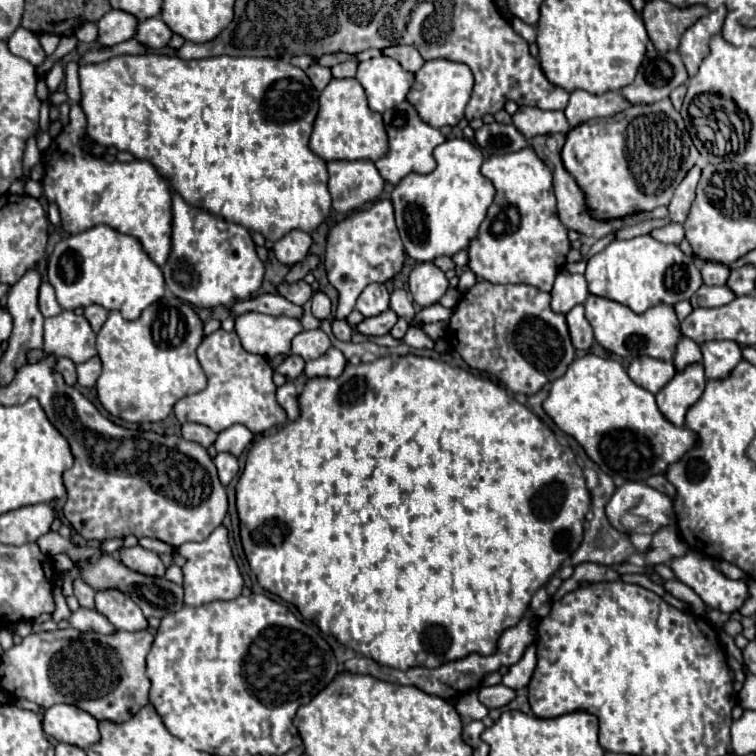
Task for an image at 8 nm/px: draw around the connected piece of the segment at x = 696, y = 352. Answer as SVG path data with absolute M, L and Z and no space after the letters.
M683 337L681 343L677 345L677 353L675 353L675 359L673 359L675 367L685 369L687 365L697 363L697 361L701 361L701 349L697 347L697 343L693 339Z

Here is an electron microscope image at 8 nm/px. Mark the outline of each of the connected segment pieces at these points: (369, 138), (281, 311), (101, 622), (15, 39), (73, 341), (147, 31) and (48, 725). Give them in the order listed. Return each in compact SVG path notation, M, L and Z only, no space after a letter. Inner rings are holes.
M331 79L331 83L321 91L319 113L309 145L325 161L377 161L389 151L383 117L369 109L365 91L357 79Z
M259 295L257 299L247 299L233 305L235 315L243 315L247 311L259 311L267 315L287 315L295 319L303 317L303 307L283 299L281 295Z
M77 609L75 613L71 613L69 623L71 623L71 627L75 627L79 631L95 631L95 633L103 633L103 635L113 635L117 631L105 615L101 615L97 611L89 611L89 609Z
M19 27L11 35L11 39L7 43L9 43L11 53L15 53L17 57L27 59L35 67L39 67L45 61L45 57L47 57L45 51L43 51L43 47L41 47L41 43L39 43L39 39L35 37L35 33L31 33L25 27Z
M63 311L45 319L45 353L69 357L73 363L83 363L97 355L95 333L83 315Z
M151 17L147 21L139 21L135 39L147 49L161 49L161 47L167 47L171 35L173 35L171 29L165 25L161 17Z
M51 705L43 711L43 731L57 741L87 749L99 741L97 719L75 705Z

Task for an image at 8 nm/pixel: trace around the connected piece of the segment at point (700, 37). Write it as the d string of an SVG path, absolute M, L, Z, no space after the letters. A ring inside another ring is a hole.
M725 7L711 11L707 17L701 17L681 37L679 53L683 57L683 63L687 67L689 77L693 77L697 73L705 55L709 55L709 39L721 31L719 29L719 15L721 15L721 27L723 27L723 17L727 15Z

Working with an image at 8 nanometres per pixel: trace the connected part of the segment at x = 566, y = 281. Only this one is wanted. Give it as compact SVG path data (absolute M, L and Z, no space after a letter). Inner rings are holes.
M559 271L553 291L551 291L551 309L555 313L567 313L575 305L583 303L589 295L587 291L587 281L583 275L573 275L569 271Z

